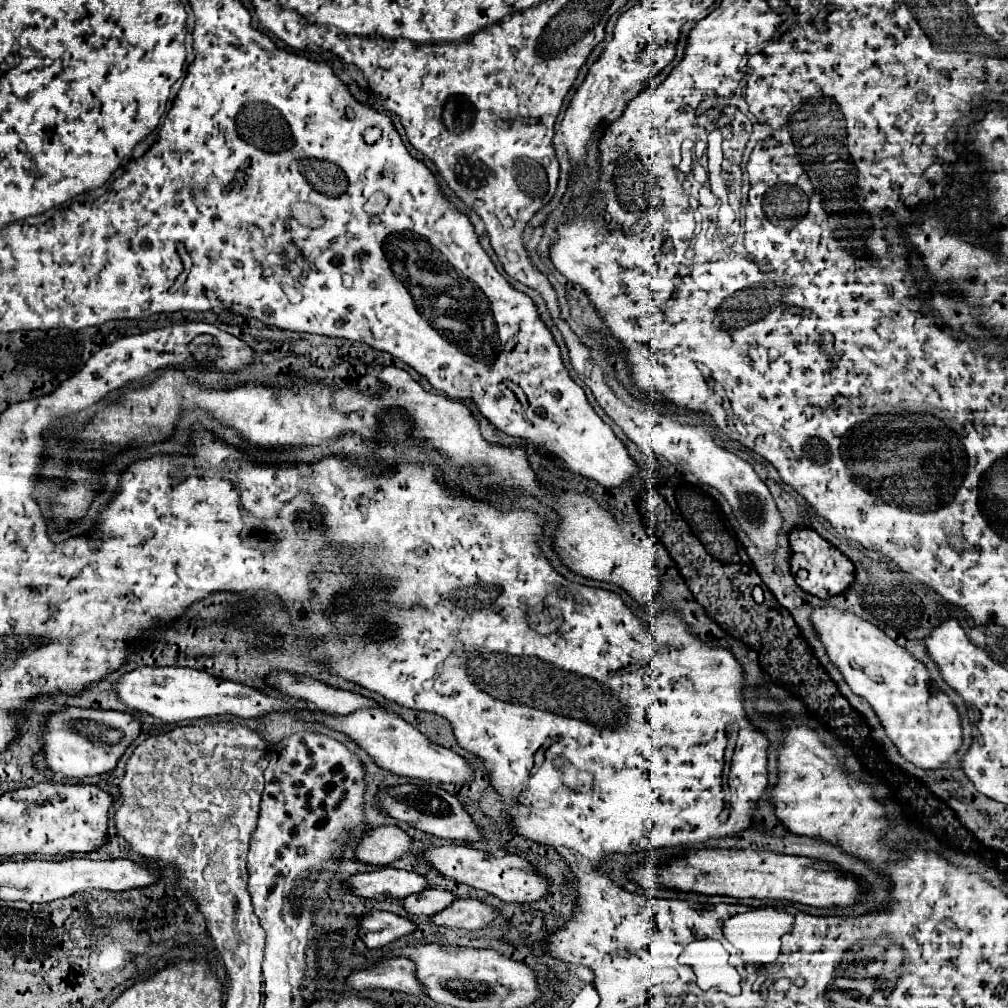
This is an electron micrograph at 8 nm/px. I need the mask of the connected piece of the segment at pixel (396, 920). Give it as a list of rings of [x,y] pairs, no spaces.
[[[372,912],[362,918],[358,934],[368,948],[384,948],[398,938],[410,936],[416,932],[416,924],[408,918],[402,918],[392,912]]]

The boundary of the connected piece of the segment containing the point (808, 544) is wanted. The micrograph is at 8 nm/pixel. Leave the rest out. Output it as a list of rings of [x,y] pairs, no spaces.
[[[810,528],[794,530],[790,534],[790,546],[792,546],[792,560],[790,560],[792,574],[796,576],[796,582],[804,592],[820,600],[828,600],[830,596],[844,594],[850,588],[850,584],[854,584],[856,578],[854,564],[838,548],[820,538],[814,530]]]

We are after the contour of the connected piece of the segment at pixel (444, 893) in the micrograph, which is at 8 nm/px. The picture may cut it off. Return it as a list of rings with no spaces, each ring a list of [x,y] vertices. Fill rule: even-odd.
[[[428,888],[420,894],[408,896],[404,898],[404,908],[410,914],[426,914],[426,916],[434,916],[436,912],[442,912],[444,908],[448,908],[448,904],[452,904],[456,900],[456,896],[444,888]]]

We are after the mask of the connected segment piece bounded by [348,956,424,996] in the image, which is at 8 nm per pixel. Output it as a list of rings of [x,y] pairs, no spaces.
[[[404,956],[382,960],[370,970],[354,972],[352,976],[348,976],[348,986],[356,990],[386,988],[424,996],[424,992],[420,992],[420,984],[416,984],[416,964],[412,964],[412,960],[406,960]]]

